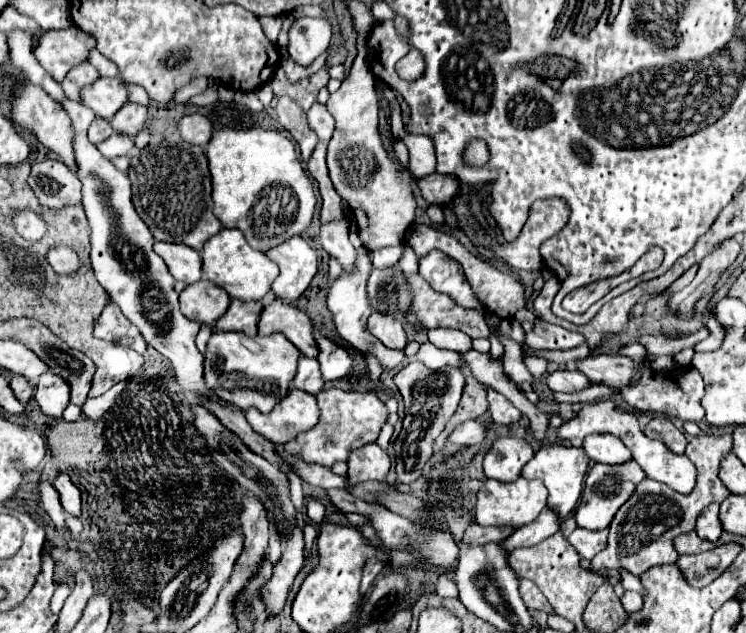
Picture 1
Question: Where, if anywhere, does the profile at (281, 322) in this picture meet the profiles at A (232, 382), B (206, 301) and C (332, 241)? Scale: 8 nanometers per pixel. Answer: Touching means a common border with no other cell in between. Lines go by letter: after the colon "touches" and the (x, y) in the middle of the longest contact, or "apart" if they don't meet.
A: touches (285, 337)
B: apart
C: apart

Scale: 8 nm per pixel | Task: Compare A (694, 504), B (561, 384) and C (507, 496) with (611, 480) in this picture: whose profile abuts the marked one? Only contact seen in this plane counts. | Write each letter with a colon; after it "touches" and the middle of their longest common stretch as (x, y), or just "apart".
A: touches (625, 500)
B: apart
C: apart

